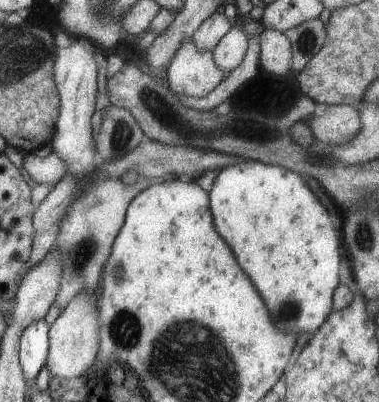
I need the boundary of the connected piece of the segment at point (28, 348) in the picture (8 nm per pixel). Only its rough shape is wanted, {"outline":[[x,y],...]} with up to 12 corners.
{"outline":[[44,318],[20,336],[19,362],[34,383],[49,352]]}

